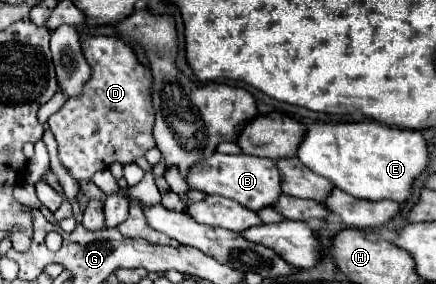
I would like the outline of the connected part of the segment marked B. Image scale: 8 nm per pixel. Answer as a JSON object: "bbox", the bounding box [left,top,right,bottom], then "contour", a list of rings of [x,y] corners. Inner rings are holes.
{"bbox":[186,152,282,212],"contour":[[[216,152],[212,154],[212,158],[200,162],[198,166],[192,166],[186,182],[190,188],[202,190],[206,194],[232,198],[254,212],[274,206],[274,202],[278,202],[282,194],[282,176],[278,172],[276,162],[270,158],[258,158],[258,156],[246,156],[246,154],[228,156],[228,154]]]}

